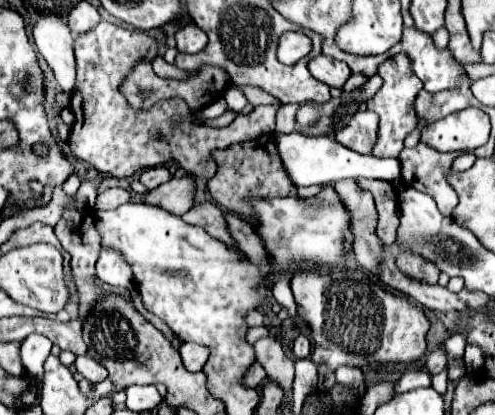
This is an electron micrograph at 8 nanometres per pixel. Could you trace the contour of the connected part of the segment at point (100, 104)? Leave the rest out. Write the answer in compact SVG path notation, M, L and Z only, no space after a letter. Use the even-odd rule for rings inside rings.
M101 21L97 29L83 33L75 39L75 57L79 83L73 89L71 97L71 111L75 115L75 123L69 135L69 149L77 159L87 161L99 173L113 177L131 177L139 169L165 165L172 158L183 169L197 175L195 201L203 203L206 201L207 179L217 171L211 151L227 149L233 143L251 141L275 131L275 115L281 103L255 107L251 113L245 115L239 113L231 125L221 129L209 125L191 125L187 103L177 97L163 99L145 113L133 109L119 91L119 87L137 63L141 63L143 59L153 61L157 57L157 41L145 31L131 31L109 21ZM173 115L183 117L181 127L171 127Z

